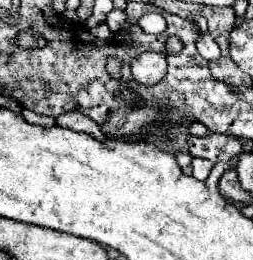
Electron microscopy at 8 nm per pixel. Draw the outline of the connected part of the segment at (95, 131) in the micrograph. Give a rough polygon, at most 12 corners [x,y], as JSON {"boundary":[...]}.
{"boundary":[[79,112],[61,114],[57,126],[93,134],[99,140],[107,136],[91,118]]}

